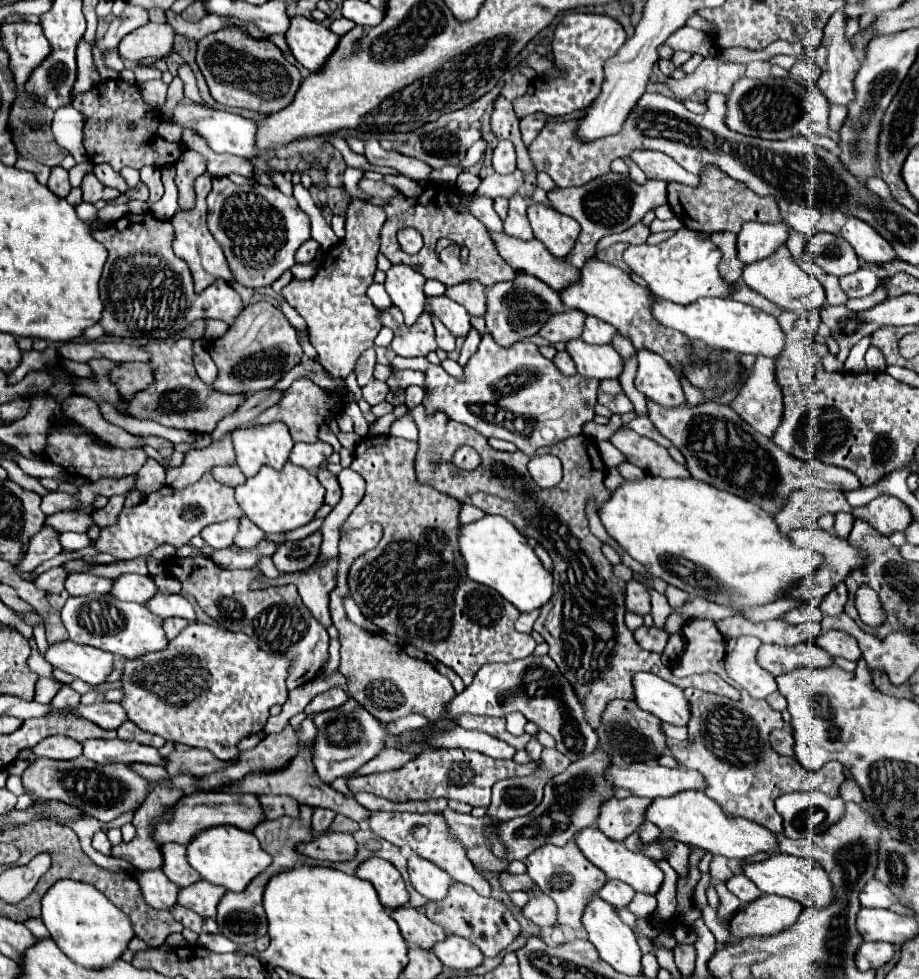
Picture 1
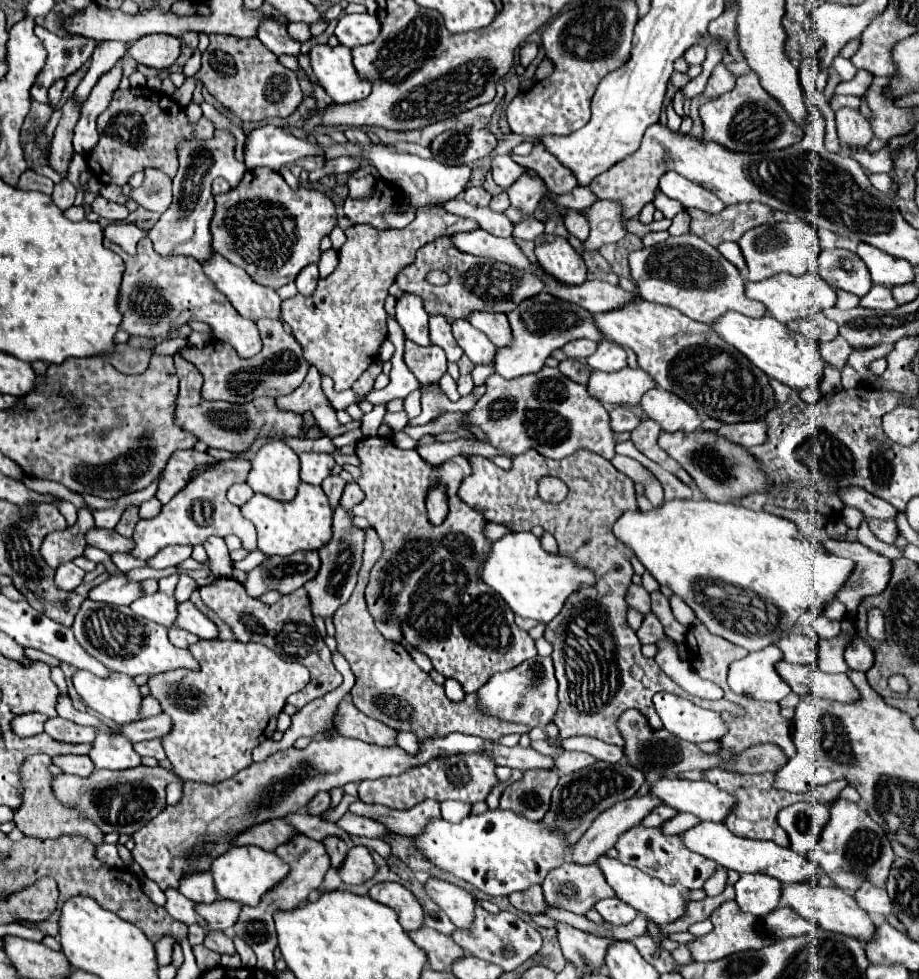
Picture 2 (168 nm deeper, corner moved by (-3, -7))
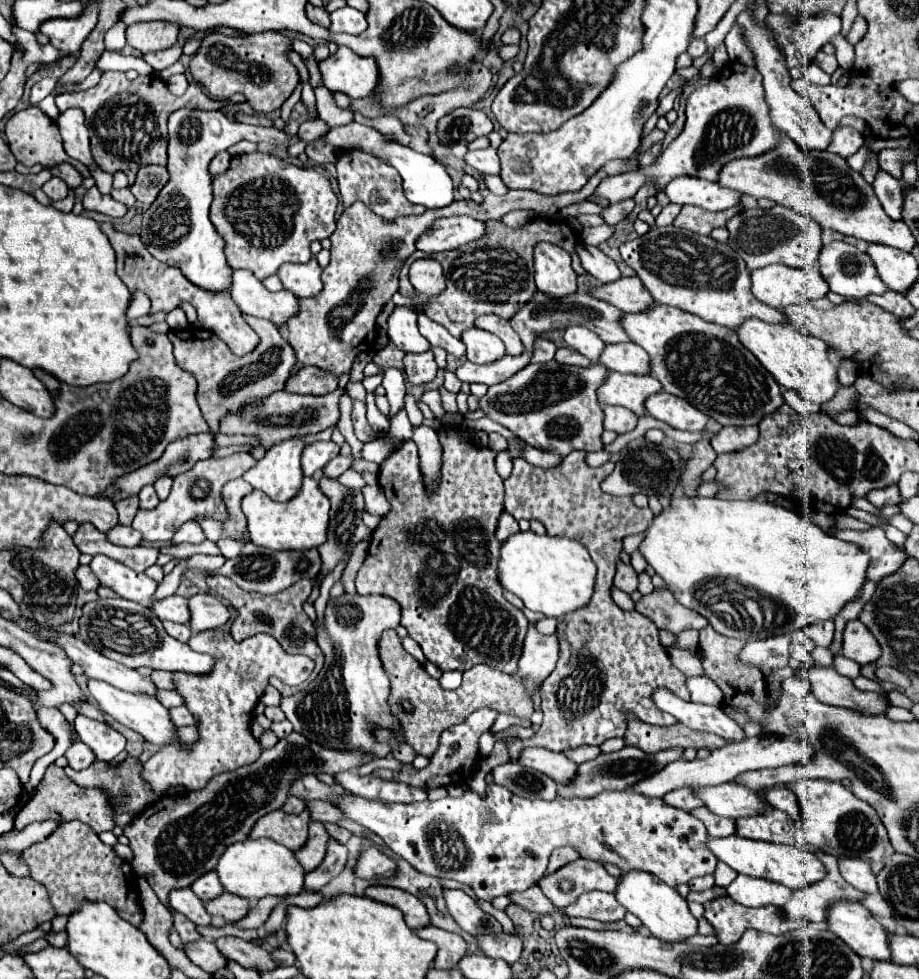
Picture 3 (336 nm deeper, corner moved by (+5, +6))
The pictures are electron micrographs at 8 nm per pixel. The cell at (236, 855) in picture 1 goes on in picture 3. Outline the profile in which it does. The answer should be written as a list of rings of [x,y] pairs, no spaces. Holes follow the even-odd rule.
[[[246,839],[244,843],[230,845],[220,857],[216,873],[228,893],[244,899],[258,901],[266,895],[286,897],[304,891],[304,869],[298,863],[296,855],[288,847],[268,839],[256,839],[256,841]]]

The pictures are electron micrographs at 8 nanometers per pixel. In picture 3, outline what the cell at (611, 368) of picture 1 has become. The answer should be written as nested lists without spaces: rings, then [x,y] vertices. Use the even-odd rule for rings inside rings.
[[[616,371],[608,373],[606,383],[598,389],[598,403],[600,405],[622,405],[636,413],[636,417],[644,417],[644,401],[652,393],[660,393],[662,385],[652,375],[638,377],[638,375],[622,375]]]

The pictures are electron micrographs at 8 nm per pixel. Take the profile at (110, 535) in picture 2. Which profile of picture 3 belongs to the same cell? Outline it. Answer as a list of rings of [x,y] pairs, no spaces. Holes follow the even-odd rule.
[[[116,525],[106,537],[114,545],[122,545],[122,547],[136,547],[136,545],[142,543],[140,533],[136,533],[132,527],[126,527],[126,525]]]

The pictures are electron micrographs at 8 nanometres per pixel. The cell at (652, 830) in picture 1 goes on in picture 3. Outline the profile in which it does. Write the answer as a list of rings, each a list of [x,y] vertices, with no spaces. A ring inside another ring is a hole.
[[[698,807],[698,809],[694,809],[692,815],[698,817],[698,819],[706,825],[708,835],[712,835],[712,837],[728,837],[728,835],[734,835],[734,833],[736,833],[734,819],[718,817],[718,815],[714,815],[712,811],[708,811],[706,807]]]

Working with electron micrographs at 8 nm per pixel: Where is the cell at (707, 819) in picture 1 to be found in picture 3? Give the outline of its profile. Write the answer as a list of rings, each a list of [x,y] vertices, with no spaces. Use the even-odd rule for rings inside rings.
[[[730,835],[728,839],[710,839],[708,849],[716,855],[716,859],[730,865],[736,873],[748,875],[748,877],[760,877],[768,879],[780,885],[786,885],[792,891],[806,889],[808,885],[814,885],[814,881],[820,881],[826,875],[826,867],[818,861],[818,857],[806,851],[800,851],[790,845],[778,845],[778,843],[766,843],[766,841],[752,841],[742,839],[738,835]]]

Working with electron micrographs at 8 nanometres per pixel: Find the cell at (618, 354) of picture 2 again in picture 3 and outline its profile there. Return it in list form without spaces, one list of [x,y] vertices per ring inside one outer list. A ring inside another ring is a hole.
[[[616,343],[606,345],[600,355],[600,363],[610,371],[628,373],[628,375],[648,375],[650,373],[650,357],[636,343]]]

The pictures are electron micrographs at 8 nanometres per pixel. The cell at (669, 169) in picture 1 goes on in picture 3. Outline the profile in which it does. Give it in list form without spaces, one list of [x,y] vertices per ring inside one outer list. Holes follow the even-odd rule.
[[[676,177],[674,181],[668,183],[664,193],[670,197],[672,203],[696,205],[706,211],[732,209],[738,207],[742,199],[742,193],[698,177]]]

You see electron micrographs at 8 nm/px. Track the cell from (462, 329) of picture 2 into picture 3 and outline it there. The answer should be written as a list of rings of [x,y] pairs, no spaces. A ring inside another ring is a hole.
[[[472,327],[472,329],[464,331],[462,341],[468,349],[468,353],[466,353],[468,361],[478,363],[478,365],[488,365],[488,363],[498,361],[500,357],[506,355],[504,343],[496,335],[488,333],[488,331],[482,331],[478,327]]]

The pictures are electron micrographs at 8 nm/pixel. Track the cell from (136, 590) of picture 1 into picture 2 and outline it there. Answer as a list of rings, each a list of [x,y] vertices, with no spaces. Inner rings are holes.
[[[162,592],[144,594],[136,602],[132,602],[130,608],[134,614],[148,618],[152,622],[158,622],[166,628],[170,628],[174,624],[174,618],[176,618],[176,600],[162,594]]]

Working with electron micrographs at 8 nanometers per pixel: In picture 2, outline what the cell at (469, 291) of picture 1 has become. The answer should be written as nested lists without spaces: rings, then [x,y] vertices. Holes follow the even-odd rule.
[[[472,312],[468,316],[468,322],[482,330],[488,340],[496,346],[508,346],[510,344],[510,324],[508,324],[508,318],[506,314],[496,314],[496,312]]]

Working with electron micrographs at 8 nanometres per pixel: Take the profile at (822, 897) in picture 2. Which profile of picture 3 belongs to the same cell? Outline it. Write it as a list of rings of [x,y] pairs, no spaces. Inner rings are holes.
[[[838,901],[828,911],[828,929],[840,937],[854,953],[872,961],[892,961],[888,931],[862,905]]]

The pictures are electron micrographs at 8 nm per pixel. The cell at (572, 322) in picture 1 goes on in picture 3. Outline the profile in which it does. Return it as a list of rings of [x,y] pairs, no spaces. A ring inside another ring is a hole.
[[[568,327],[564,331],[564,341],[568,347],[576,349],[578,353],[582,353],[584,357],[588,357],[592,363],[598,363],[600,359],[600,353],[604,351],[604,341],[592,333],[590,329],[584,329],[584,327]]]

